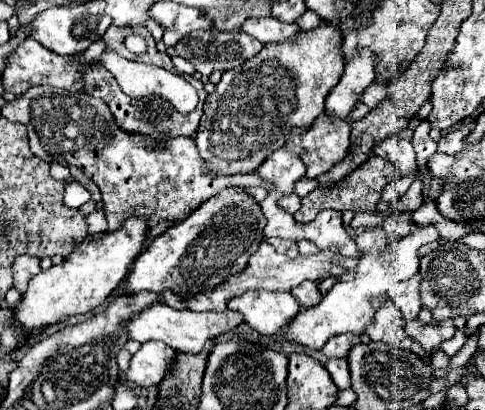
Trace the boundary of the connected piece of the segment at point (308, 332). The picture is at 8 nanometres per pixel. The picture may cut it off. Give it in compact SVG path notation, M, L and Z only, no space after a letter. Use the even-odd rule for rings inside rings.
M415 224L413 234L407 234L405 238L401 238L399 242L393 244L395 246L393 262L383 264L383 258L381 258L383 250L375 250L375 252L365 254L357 264L355 278L337 282L317 306L303 308L295 316L295 320L289 324L289 328L285 332L285 340L299 342L299 344L305 344L309 348L321 350L323 344L335 334L341 334L341 332L363 334L365 326L369 324L369 318L373 318L373 314L375 314L371 300L377 296L383 296L387 292L385 288L413 278L419 272L419 248L425 244L437 242L437 240L439 240L439 234L437 234L435 224Z

